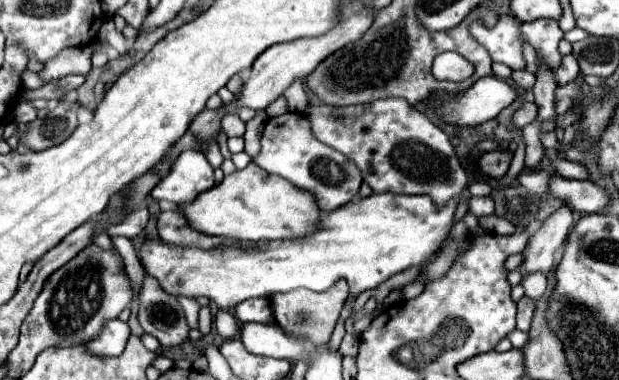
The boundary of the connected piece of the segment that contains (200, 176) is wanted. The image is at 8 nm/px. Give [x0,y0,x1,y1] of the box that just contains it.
[153,151,215,205]

